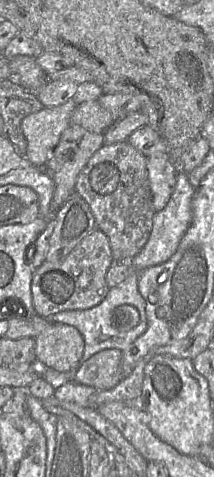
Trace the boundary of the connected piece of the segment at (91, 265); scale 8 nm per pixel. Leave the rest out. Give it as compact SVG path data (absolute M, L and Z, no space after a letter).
M99 228L91 231L63 260L47 262L34 270L31 280L35 313L48 318L65 310L85 310L101 303L109 287L106 273L114 263L108 237Z

